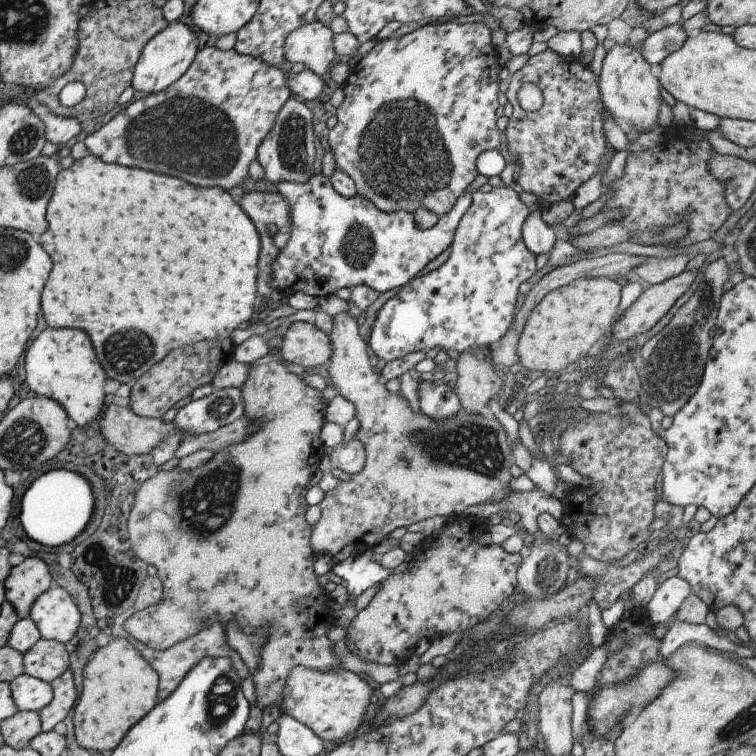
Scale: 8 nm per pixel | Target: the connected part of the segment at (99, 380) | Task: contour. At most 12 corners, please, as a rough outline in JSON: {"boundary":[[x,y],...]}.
{"boundary":[[84,330],[27,346],[29,390],[78,426],[104,410],[108,378]]}

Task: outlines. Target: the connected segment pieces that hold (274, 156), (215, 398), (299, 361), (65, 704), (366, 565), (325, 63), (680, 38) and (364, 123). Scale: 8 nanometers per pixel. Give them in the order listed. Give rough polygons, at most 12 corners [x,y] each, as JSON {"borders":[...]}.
{"borders":[[[290,95],[256,159],[265,177],[306,182],[318,150],[310,108]],[[216,389],[178,409],[173,425],[203,435],[243,416],[240,389]],[[295,321],[278,354],[297,370],[327,364],[331,337]],[[73,672],[55,678],[53,697],[39,710],[42,733],[63,721],[77,701]],[[372,550],[331,568],[357,596],[389,574]],[[318,19],[285,40],[285,60],[319,77],[333,66],[333,32]],[[680,21],[653,32],[640,52],[656,68],[688,37]],[[489,27],[352,63],[335,164],[380,210],[452,210],[498,149]]]}

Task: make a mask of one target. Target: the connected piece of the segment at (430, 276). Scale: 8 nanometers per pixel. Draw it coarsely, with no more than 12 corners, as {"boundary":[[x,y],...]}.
{"boundary":[[514,186],[476,191],[448,260],[402,284],[386,362],[490,347],[537,270]]}

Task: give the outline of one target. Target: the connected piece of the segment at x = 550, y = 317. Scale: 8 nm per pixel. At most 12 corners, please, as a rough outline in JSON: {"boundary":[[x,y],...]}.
{"boundary":[[579,278],[550,291],[520,333],[519,363],[558,373],[592,354],[622,287]]}

